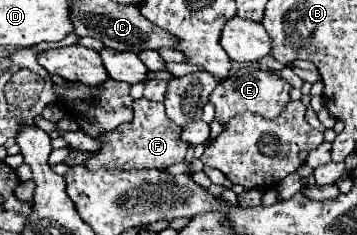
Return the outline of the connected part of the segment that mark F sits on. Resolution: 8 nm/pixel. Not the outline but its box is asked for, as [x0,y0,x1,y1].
[84,99,188,171]

